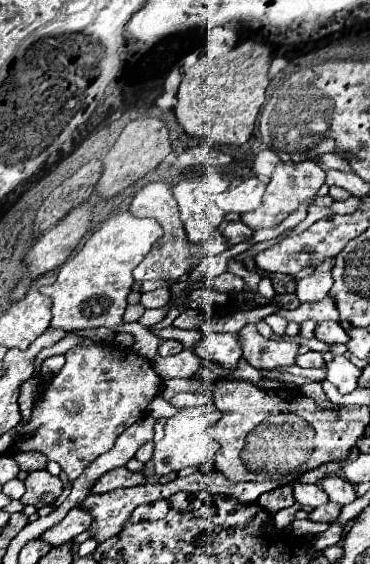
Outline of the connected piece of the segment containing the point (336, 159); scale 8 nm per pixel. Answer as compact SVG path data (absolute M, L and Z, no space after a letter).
M336 154L320 155L316 161L317 165L324 171L335 169L339 171L353 172L347 160Z

